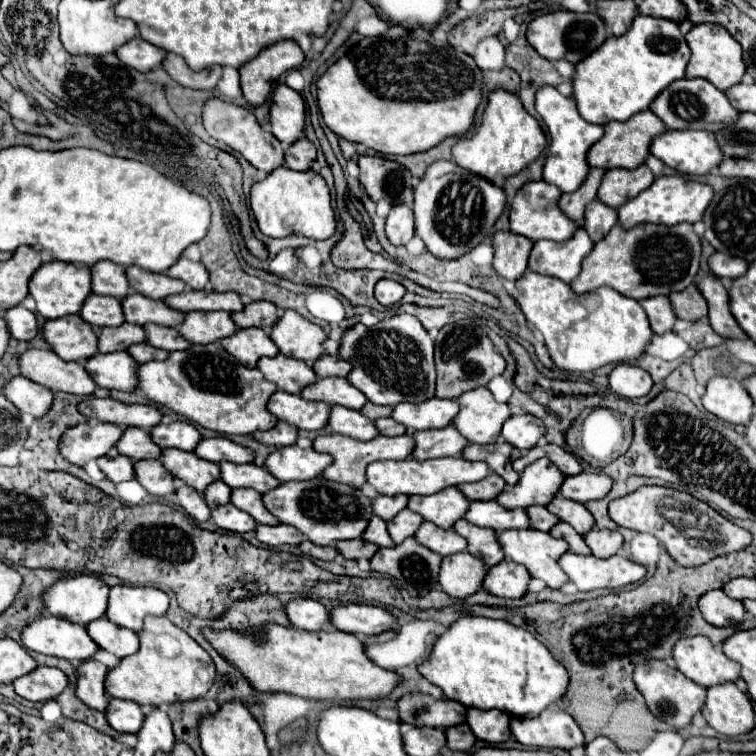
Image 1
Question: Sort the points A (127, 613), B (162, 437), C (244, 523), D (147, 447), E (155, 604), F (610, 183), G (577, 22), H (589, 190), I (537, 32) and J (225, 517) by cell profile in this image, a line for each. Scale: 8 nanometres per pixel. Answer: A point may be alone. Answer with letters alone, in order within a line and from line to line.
A E
B
C J
D
F
G I
H

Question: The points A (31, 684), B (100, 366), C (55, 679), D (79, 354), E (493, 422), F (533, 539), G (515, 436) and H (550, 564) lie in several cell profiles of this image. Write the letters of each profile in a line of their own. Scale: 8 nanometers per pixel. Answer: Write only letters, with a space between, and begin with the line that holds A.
A C
B
D
E
F H
G

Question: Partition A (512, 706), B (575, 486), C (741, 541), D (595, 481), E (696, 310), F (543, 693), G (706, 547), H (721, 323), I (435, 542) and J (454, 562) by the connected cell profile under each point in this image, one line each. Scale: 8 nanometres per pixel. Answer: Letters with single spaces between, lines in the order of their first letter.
A F
B D
C G
E
H
I
J

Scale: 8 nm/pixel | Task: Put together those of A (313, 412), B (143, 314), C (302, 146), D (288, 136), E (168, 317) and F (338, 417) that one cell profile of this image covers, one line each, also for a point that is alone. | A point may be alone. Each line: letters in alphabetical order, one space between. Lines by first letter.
A
B E
C
D
F

